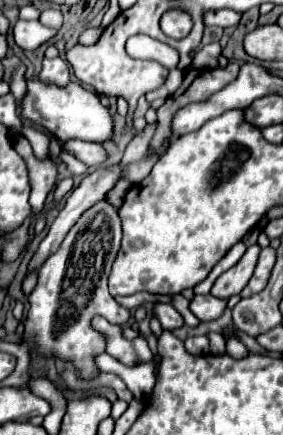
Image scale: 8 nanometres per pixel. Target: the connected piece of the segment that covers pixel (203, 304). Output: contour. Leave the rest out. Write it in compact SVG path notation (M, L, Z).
M195 295L191 301L191 311L201 319L201 321L213 321L223 315L227 307L225 299L213 297L213 295Z

